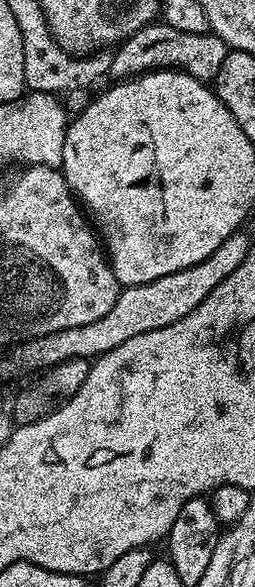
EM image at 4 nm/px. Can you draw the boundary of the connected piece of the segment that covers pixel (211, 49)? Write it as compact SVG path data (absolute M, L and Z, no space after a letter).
M152 23L119 42L110 54L110 76L115 79L130 79L152 69L180 69L182 73L193 75L198 81L211 83L214 82L217 71L221 71L221 63L225 63L228 52L228 45L213 32L190 33L177 31L177 27L162 23Z

